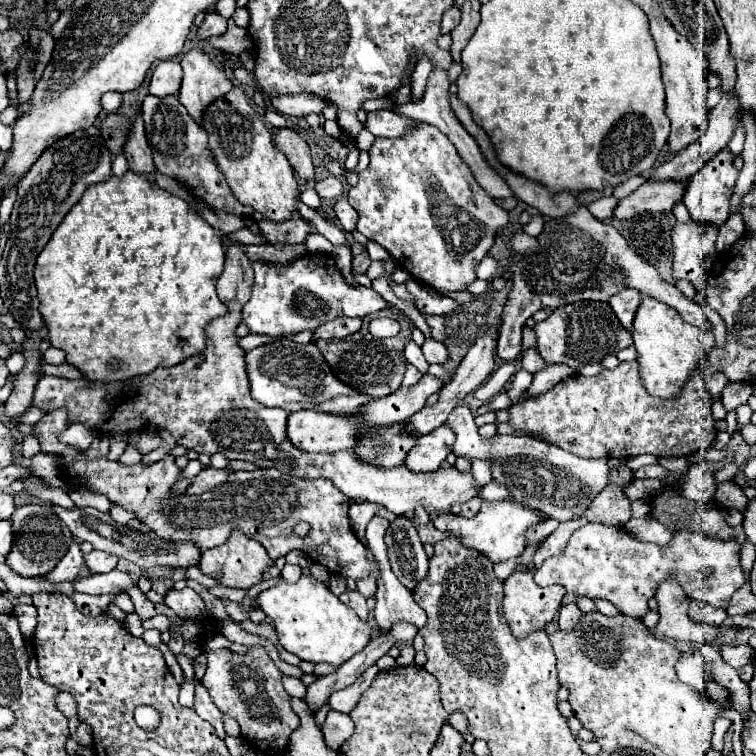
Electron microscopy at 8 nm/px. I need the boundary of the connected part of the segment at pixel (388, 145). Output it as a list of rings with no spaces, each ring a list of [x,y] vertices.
[[[419,124],[403,138],[375,138],[369,156],[369,166],[359,174],[359,182],[347,196],[359,214],[357,230],[381,244],[393,256],[395,264],[407,270],[417,282],[439,294],[465,292],[467,286],[477,280],[477,264],[493,246],[495,234],[507,226],[509,212],[487,196],[467,164],[459,158],[451,140],[435,126]]]

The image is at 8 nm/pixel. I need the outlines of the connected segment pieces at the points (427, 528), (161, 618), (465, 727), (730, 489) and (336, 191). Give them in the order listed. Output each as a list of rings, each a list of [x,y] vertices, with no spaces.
[[[431,521],[425,525],[415,524],[415,522],[413,522],[413,524],[423,544],[434,545],[448,535],[447,532],[437,530]]]
[[[159,614],[159,616],[153,616],[153,618],[143,620],[143,626],[145,628],[157,628],[159,632],[165,632],[169,628],[169,618],[165,614]]]
[[[455,712],[448,718],[449,723],[461,733],[470,733],[469,724],[465,715],[461,712]]]
[[[735,482],[719,484],[717,492],[715,492],[715,502],[717,500],[719,500],[719,504],[725,504],[725,508],[737,508],[737,510],[743,510],[747,504],[747,496],[741,492],[741,488]]]
[[[329,176],[325,180],[319,180],[315,184],[315,190],[325,200],[337,200],[339,196],[343,196],[343,182],[337,176]]]

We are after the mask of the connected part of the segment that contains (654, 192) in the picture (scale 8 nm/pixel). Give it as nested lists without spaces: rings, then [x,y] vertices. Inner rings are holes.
[[[645,182],[633,194],[621,198],[615,206],[613,218],[629,220],[641,212],[665,212],[683,198],[683,182]]]

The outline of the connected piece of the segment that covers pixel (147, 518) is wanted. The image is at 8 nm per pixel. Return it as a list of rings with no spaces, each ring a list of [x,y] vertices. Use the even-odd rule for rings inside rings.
[[[67,408],[45,412],[45,416],[33,426],[41,452],[61,458],[65,482],[71,488],[87,488],[107,496],[113,504],[133,512],[137,520],[145,522],[163,540],[195,540],[199,548],[207,550],[223,544],[229,532],[239,528],[253,540],[261,542],[271,560],[277,560],[291,550],[301,550],[313,562],[319,562],[345,578],[359,580],[369,574],[365,546],[359,542],[349,524],[347,496],[343,496],[331,480],[299,480],[283,476],[283,472],[275,468],[257,468],[251,472],[235,472],[229,482],[209,490],[209,494],[173,494],[171,488],[181,478],[181,468],[175,464],[171,454],[165,456],[163,462],[137,462],[133,466],[113,462],[107,456],[91,460],[85,450],[67,446],[59,440],[59,434],[63,434],[67,426]],[[299,520],[311,524],[311,532],[305,538],[297,538],[293,534],[293,524]]]

